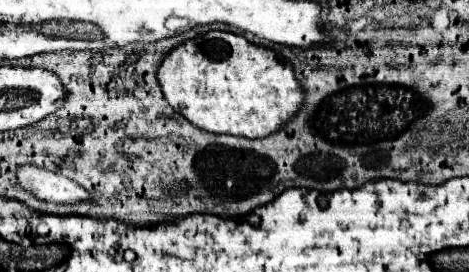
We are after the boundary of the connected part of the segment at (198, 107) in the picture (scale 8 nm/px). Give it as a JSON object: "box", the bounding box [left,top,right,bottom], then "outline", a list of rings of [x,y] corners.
{"box":[157,30,303,138],"outline":[[[211,30],[193,40],[175,46],[157,66],[157,80],[163,98],[171,108],[185,116],[193,126],[213,134],[233,134],[247,138],[265,138],[279,130],[303,104],[303,92],[293,76],[291,64],[281,60],[277,52],[265,46],[257,46],[247,38],[231,32]]]}

